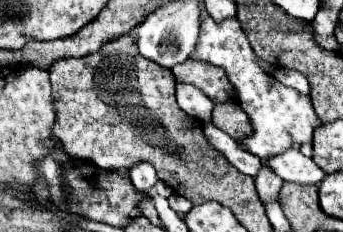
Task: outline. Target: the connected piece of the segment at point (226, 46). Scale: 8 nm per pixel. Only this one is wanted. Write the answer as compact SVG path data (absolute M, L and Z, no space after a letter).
M203 17L199 43L191 59L209 61L211 65L223 67L227 71L227 77L235 87L237 101L241 103L241 109L249 115L255 129L253 137L241 141L249 153L257 155L259 159L267 159L269 155L279 155L281 151L287 151L291 143L311 143L313 129L321 125L319 117L313 111L311 99L291 87L285 87L275 77L261 71L261 65L257 63L257 57L235 17L225 19L225 23L213 23L213 19Z

